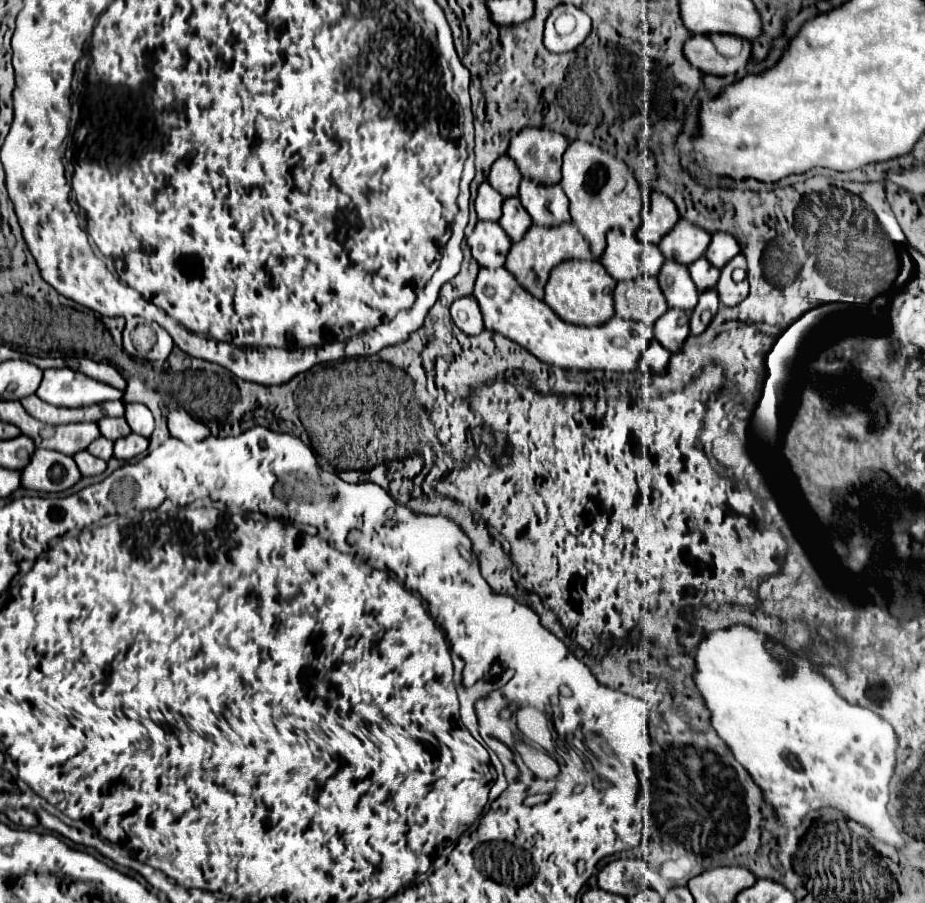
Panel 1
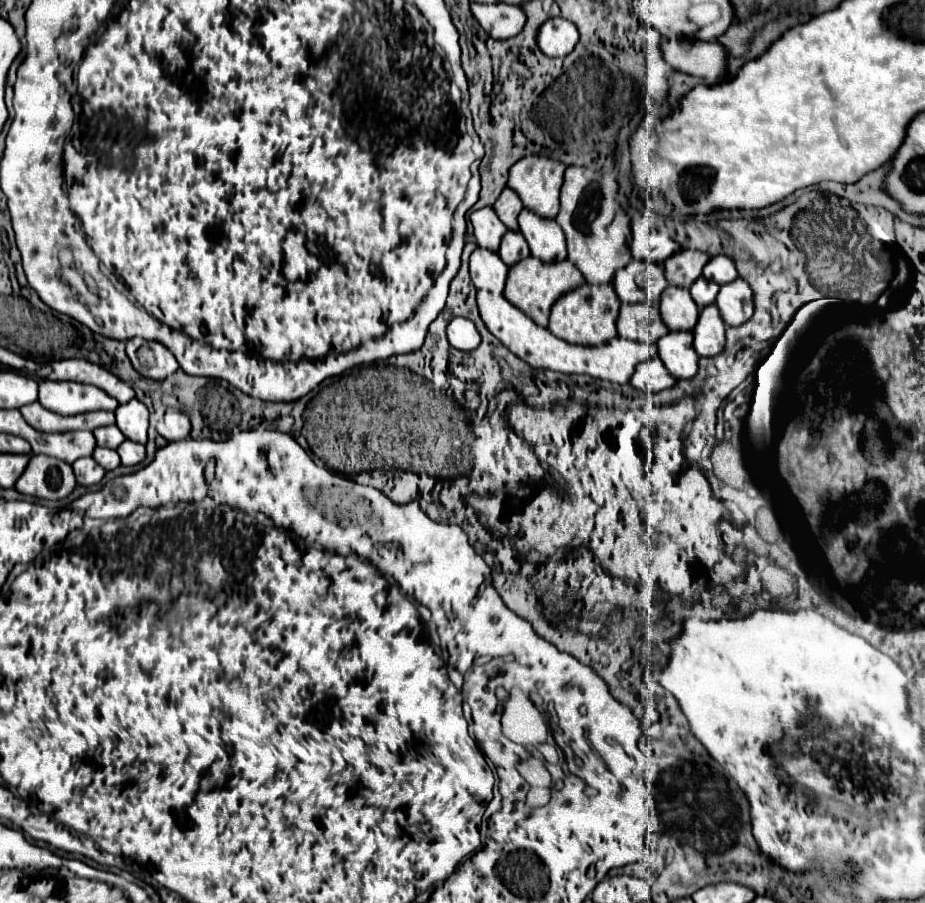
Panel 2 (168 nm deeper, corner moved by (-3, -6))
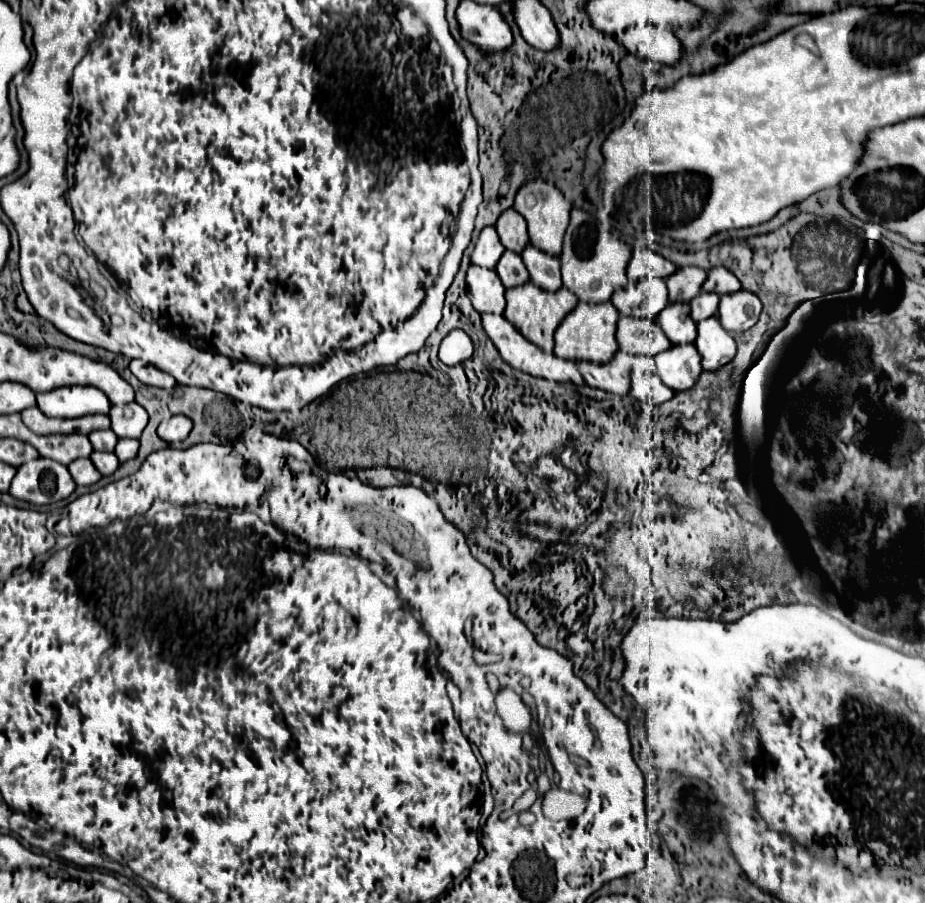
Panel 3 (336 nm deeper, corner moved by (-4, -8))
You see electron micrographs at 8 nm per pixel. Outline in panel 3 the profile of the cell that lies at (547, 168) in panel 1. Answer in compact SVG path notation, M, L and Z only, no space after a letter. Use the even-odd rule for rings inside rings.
M534 179L534 181L528 181L516 195L516 203L514 203L514 209L526 219L532 219L532 221L538 221L538 223L532 223L528 225L528 235L530 235L530 243L536 245L536 247L542 247L544 253L550 253L550 255L560 255L560 235L564 239L564 231L568 227L568 219L570 219L570 209L572 205L566 201L566 197L552 185L552 183L546 183L542 179Z

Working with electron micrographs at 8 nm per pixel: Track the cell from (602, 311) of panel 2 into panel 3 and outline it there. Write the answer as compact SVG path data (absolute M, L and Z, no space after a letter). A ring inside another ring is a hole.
M578 303L578 307L560 323L556 329L556 345L554 345L554 355L560 359L570 359L570 361L590 361L590 363L608 363L614 353L618 351L616 343L616 323L618 323L618 311L616 307L608 303Z

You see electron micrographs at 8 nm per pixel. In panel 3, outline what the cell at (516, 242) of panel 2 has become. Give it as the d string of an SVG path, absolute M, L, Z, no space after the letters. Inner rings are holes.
M506 251L500 257L500 261L496 265L496 273L498 273L498 277L506 289L520 287L520 285L528 283L528 271L526 271L520 255L516 255L512 251Z

